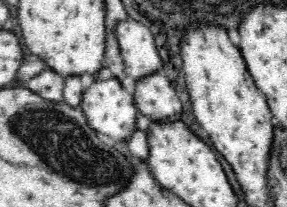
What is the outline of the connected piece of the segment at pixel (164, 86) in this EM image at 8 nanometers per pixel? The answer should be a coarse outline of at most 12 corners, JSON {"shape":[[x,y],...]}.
{"shape":[[164,74],[132,91],[149,120],[184,122],[182,101]]}

